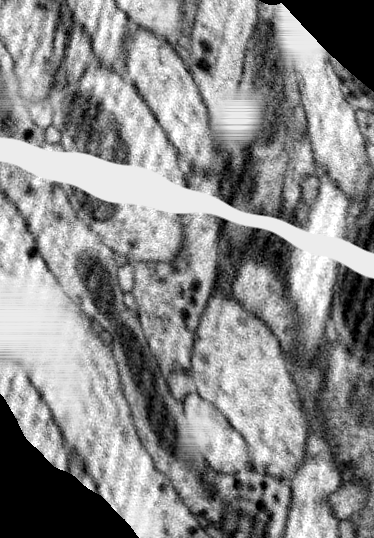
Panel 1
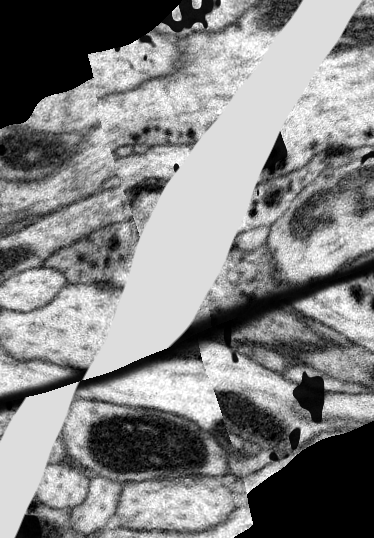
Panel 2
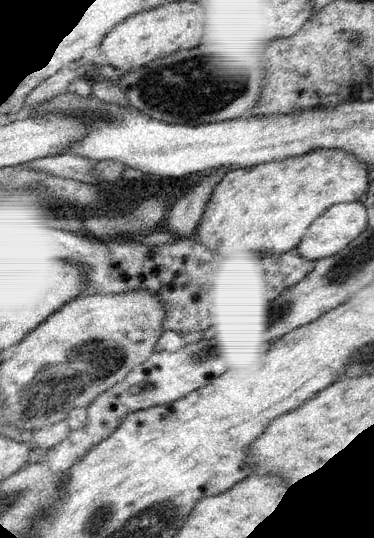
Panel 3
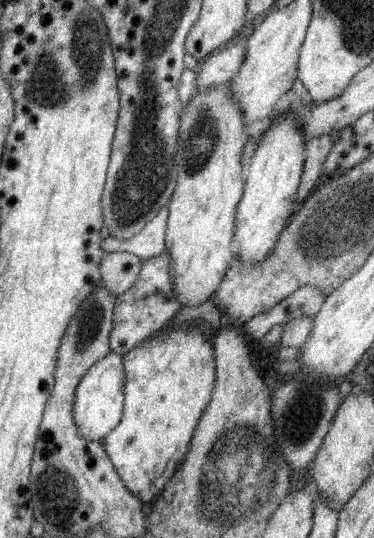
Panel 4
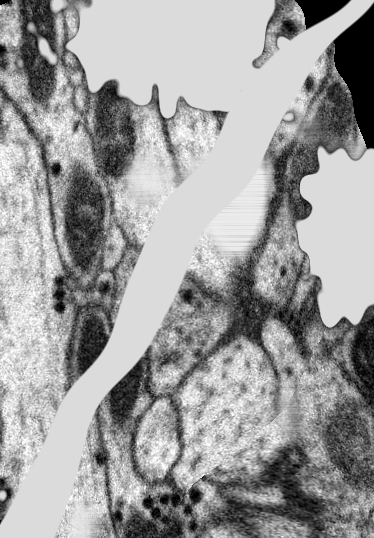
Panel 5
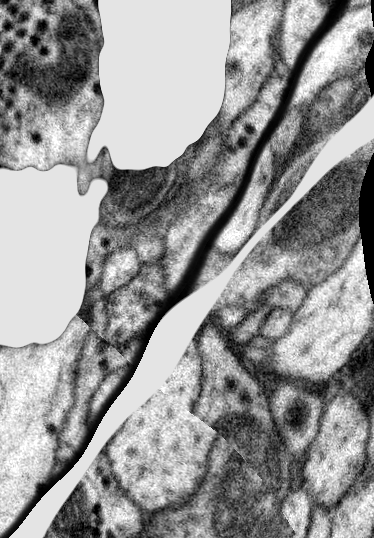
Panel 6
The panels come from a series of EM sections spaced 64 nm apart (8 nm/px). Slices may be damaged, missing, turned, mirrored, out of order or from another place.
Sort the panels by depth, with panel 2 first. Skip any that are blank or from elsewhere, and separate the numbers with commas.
2, 3, 1, 5, 4, 6

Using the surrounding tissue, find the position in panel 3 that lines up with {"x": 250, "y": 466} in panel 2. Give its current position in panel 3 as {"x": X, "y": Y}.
{"x": 73, "y": 69}

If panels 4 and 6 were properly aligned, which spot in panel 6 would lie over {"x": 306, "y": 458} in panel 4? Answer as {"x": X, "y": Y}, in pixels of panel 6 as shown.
{"x": 299, "y": 454}

